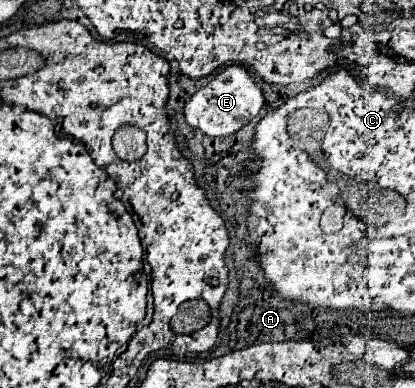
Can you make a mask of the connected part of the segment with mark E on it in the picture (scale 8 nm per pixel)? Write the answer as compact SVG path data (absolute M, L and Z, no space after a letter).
M229 66L185 104L185 120L189 126L201 130L207 136L231 136L249 124L259 114L263 104L265 96L251 74L243 66Z

